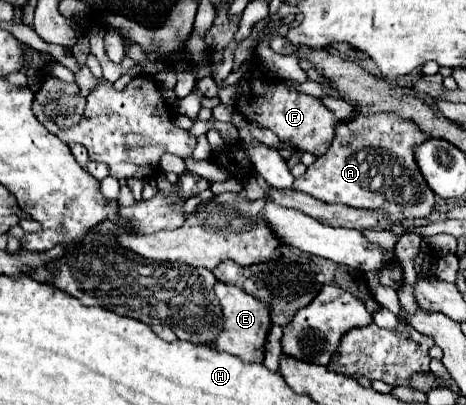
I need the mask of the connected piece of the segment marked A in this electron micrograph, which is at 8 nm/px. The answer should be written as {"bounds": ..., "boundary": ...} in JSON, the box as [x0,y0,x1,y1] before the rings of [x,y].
{"bounds":[294,111,434,221],"boundary":[[[396,111],[390,113],[356,113],[350,121],[342,121],[334,129],[334,141],[328,147],[328,151],[318,157],[308,171],[296,179],[294,189],[304,191],[324,203],[342,203],[356,209],[372,209],[386,213],[392,221],[404,221],[404,219],[422,219],[428,217],[434,209],[434,191],[422,177],[418,165],[416,165],[416,147],[424,141],[432,139],[428,133],[424,133],[414,121],[402,119]]]}

